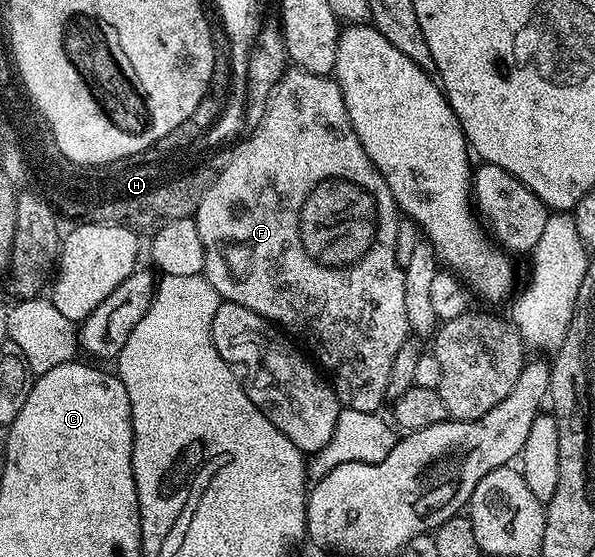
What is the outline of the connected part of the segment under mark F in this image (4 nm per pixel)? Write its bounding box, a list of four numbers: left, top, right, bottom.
[194,66,410,413]

